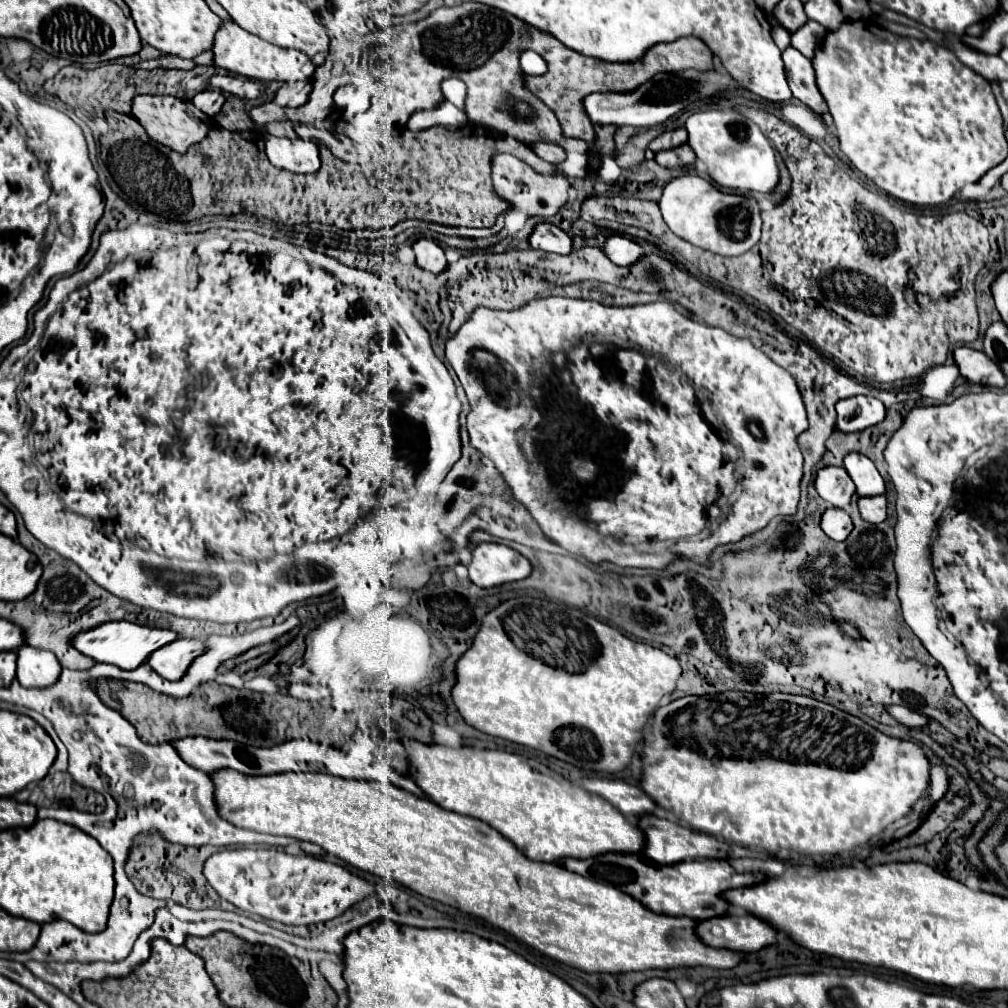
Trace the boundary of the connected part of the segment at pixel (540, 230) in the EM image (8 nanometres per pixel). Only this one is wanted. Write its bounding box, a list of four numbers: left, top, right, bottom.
[530,223,572,255]

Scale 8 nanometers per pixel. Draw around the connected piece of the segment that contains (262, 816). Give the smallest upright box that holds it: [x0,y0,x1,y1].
[210,771,740,973]

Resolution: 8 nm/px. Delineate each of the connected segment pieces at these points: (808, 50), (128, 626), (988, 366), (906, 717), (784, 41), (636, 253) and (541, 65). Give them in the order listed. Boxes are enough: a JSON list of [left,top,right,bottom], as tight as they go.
[[792,21,826,57],[72,621,178,669],[954,347,1006,387],[886,705,928,727],[768,17,790,51],[604,235,642,265],[520,51,546,75]]

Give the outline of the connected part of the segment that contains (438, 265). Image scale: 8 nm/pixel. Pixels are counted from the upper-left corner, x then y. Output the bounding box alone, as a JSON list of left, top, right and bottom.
[414,239,446,273]

